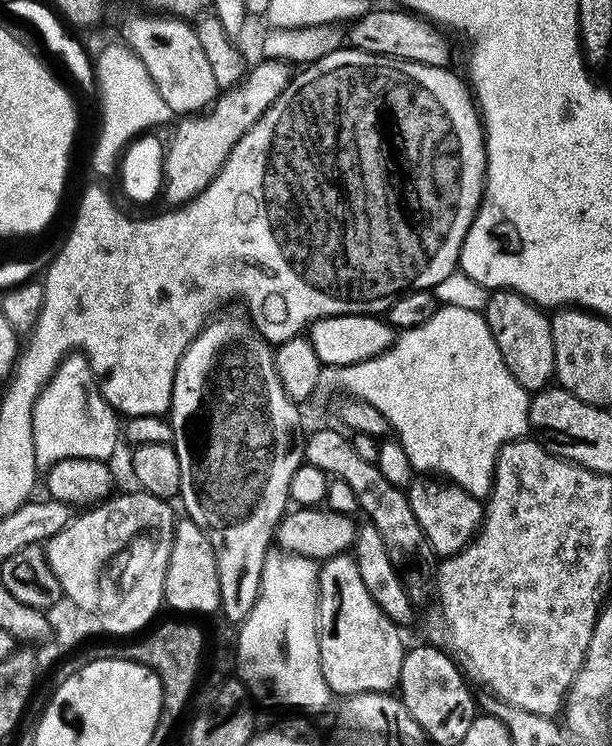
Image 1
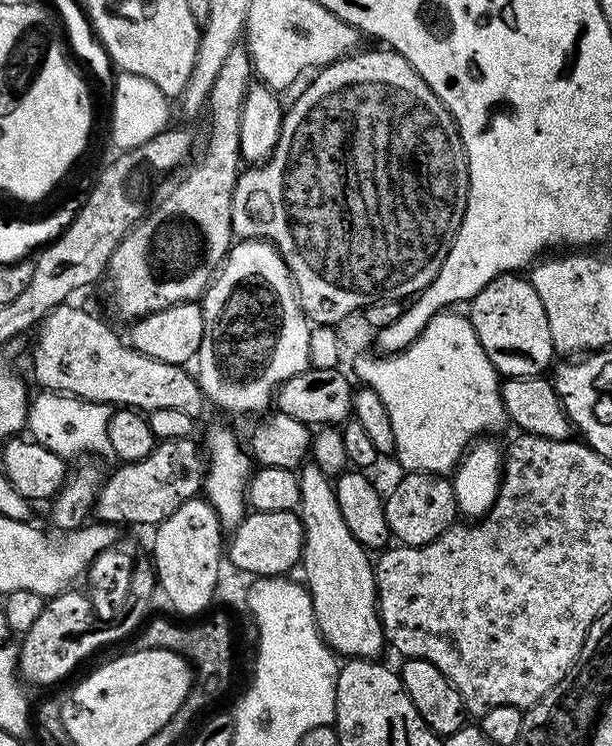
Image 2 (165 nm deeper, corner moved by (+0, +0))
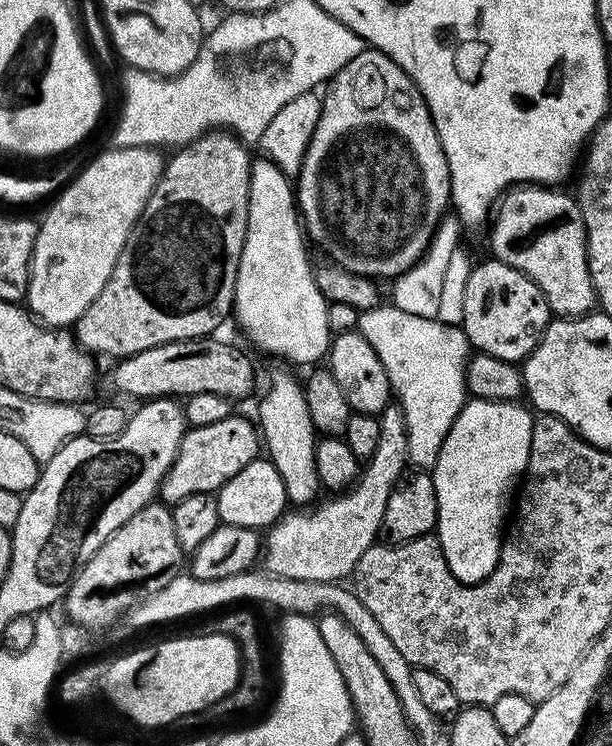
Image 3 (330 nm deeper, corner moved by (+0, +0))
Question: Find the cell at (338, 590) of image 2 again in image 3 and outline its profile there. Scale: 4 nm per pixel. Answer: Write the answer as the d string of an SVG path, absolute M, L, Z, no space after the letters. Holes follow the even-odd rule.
M290 373L273 374L272 381L269 382L268 389L260 400L258 431L262 437L263 447L266 449L267 459L272 461L286 486L289 501L296 506L311 505L321 495L319 492L322 492L316 469L318 433L310 418L301 381L299 379L296 381Z

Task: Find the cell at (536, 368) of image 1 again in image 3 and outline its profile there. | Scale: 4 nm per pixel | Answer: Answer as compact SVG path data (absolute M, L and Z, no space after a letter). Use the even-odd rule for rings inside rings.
M487 258L467 273L464 283L462 327L477 353L516 364L528 359L550 323L550 309L542 290L514 266Z

